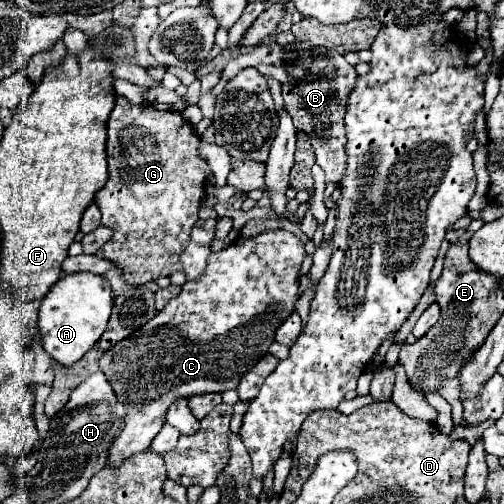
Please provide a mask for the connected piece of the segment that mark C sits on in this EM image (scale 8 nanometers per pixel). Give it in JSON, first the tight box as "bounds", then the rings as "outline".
{"bounds":[99,230,305,468],"outline":[[[273,230],[253,238],[239,236],[221,252],[211,252],[207,270],[201,278],[197,278],[197,282],[185,282],[181,294],[173,298],[155,318],[151,318],[145,326],[103,354],[99,368],[109,378],[119,402],[127,406],[125,428],[109,448],[107,462],[111,468],[119,468],[125,458],[149,450],[151,440],[157,436],[165,422],[167,408],[177,398],[191,398],[195,394],[225,392],[237,388],[243,374],[267,354],[267,348],[275,340],[275,330],[295,310],[293,306],[297,302],[299,290],[297,278],[303,258],[305,244],[291,232]]]}

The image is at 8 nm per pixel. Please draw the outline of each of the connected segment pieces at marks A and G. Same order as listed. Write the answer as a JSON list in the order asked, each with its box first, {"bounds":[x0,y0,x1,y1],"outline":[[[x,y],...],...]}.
[{"bounds":[39,272,111,364],"outline":[[[91,272],[61,276],[45,294],[39,308],[39,334],[43,338],[45,352],[59,364],[75,364],[105,332],[111,308],[111,286],[103,276]]]},{"bounds":[95,96,211,286],"outline":[[[117,96],[107,130],[109,180],[95,194],[95,204],[103,214],[101,226],[109,226],[113,238],[97,250],[97,256],[115,262],[129,286],[143,286],[159,276],[181,272],[181,250],[185,242],[191,242],[203,184],[211,174],[209,164],[197,154],[201,140],[177,112],[131,106],[121,96]]]}]

